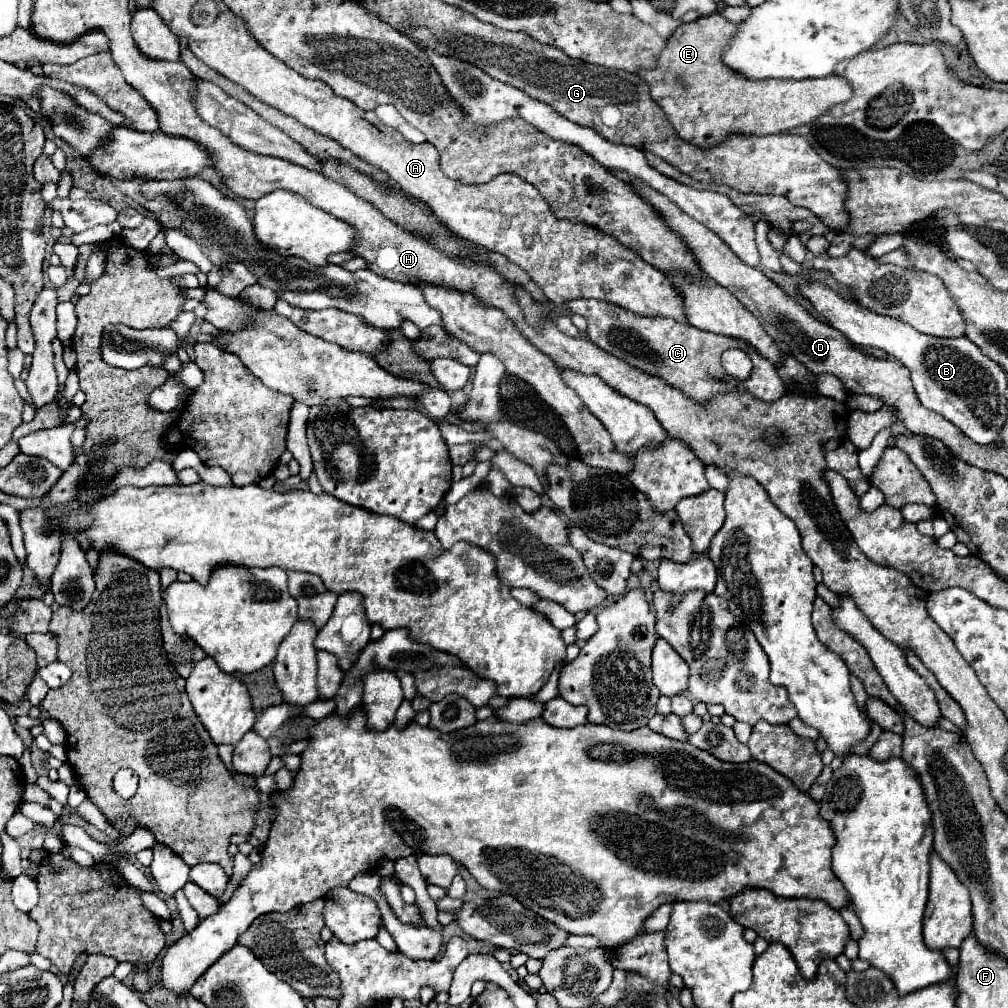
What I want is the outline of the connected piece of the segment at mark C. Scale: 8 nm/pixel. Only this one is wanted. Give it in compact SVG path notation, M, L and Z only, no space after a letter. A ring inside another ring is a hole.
M573 300L567 302L567 308L587 320L587 336L593 344L625 360L627 364L645 370L647 374L667 380L671 386L683 390L689 398L697 402L705 402L713 394L723 394L729 390L749 390L755 398L765 402L773 402L785 394L785 384L781 382L777 368L769 360L765 360L765 356L757 354L753 346L741 342L739 338L697 330L691 324L681 326L681 322L673 322L673 318L639 316L605 300ZM729 348L741 348L749 352L753 360L753 372L745 382L729 378L721 366L721 354Z

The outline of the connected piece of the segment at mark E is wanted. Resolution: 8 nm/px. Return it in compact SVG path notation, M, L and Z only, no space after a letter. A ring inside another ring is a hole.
M719 14L703 16L695 22L681 24L669 38L665 50L657 60L655 70L637 70L637 76L649 84L649 96L663 108L671 126L677 130L679 138L699 146L713 148L721 144L731 134L741 136L765 136L775 132L787 132L789 128L803 126L815 122L823 112L827 112L835 104L843 104L853 96L851 86L841 76L825 76L825 78L807 78L807 80L745 80L737 72L729 70L721 62L723 46L729 44L731 34L737 30L737 24L727 22Z

